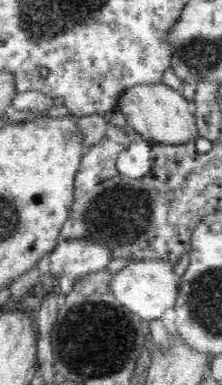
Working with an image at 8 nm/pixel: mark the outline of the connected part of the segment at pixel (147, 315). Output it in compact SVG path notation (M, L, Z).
M134 260L117 271L110 281L110 290L117 301L146 323L160 319L168 309L176 306L178 289L178 277L170 260Z

